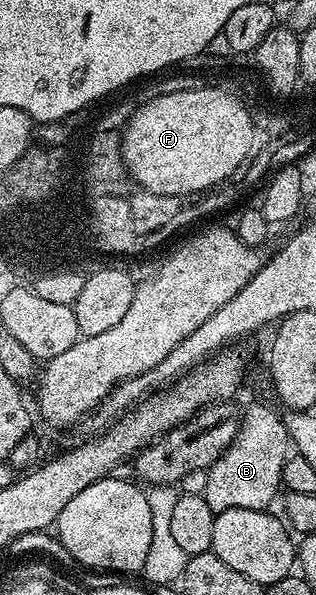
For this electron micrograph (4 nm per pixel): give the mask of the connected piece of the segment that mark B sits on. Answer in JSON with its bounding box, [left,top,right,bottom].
[202,403,292,513]

